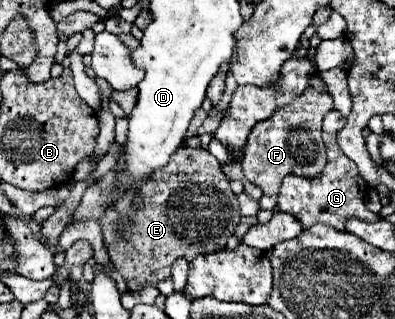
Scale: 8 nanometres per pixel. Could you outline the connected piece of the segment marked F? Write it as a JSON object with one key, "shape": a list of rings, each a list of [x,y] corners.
{"shape":[[[308,88],[300,96],[300,100],[296,100],[296,104],[280,108],[272,118],[262,120],[252,128],[242,156],[242,170],[244,176],[250,182],[258,184],[264,192],[264,196],[258,202],[260,208],[266,210],[276,208],[278,188],[282,186],[284,176],[294,174],[314,180],[314,176],[322,174],[322,168],[326,166],[326,150],[320,138],[320,130],[322,130],[322,120],[330,110],[332,110],[330,94]]]}

